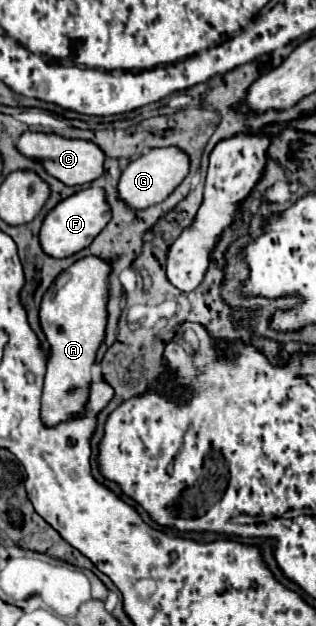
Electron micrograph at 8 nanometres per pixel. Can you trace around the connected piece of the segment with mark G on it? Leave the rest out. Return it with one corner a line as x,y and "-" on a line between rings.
164,147
164,149
150,149
146,155
138,157
136,161
130,161
130,165
122,171
118,181
118,195
120,199
132,207
132,209
146,209
160,201
164,201
188,175
190,161
188,157
176,149
176,147

